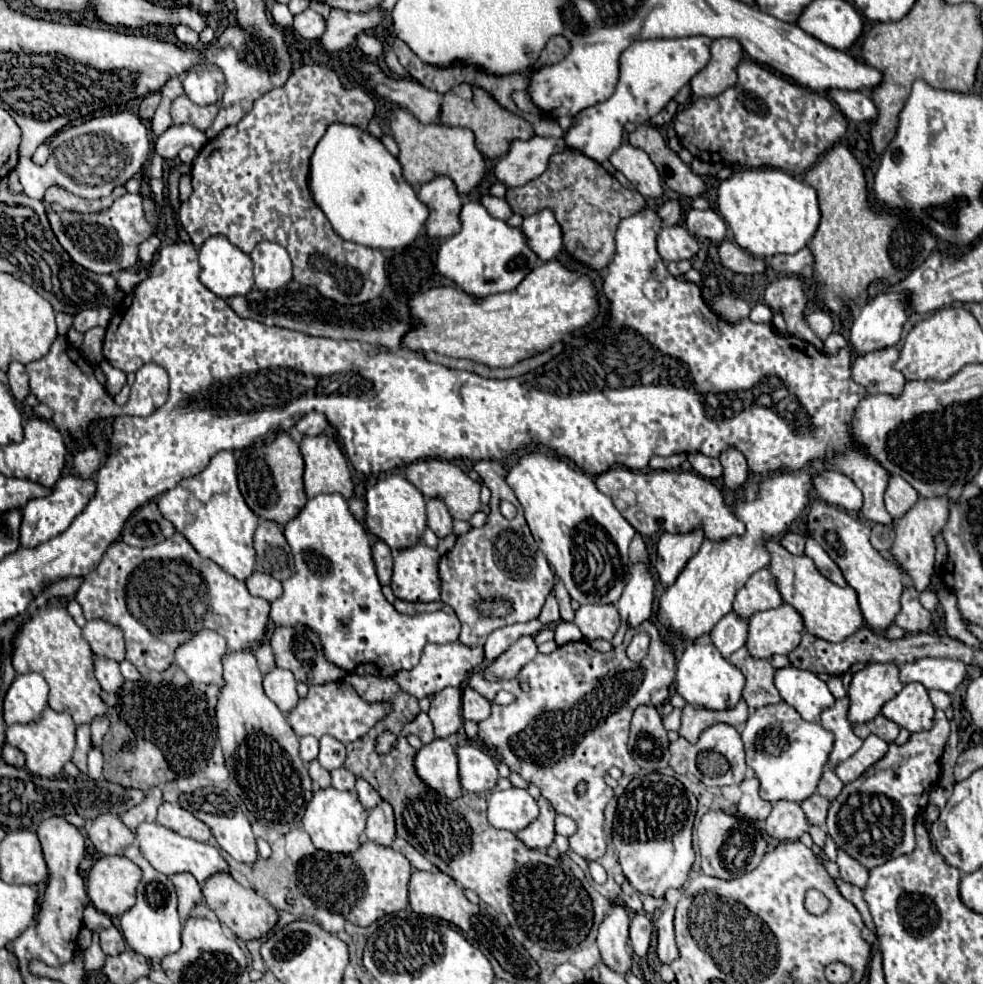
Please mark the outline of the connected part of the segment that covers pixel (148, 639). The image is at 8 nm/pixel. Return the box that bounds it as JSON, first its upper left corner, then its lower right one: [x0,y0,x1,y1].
[75,533,269,675]

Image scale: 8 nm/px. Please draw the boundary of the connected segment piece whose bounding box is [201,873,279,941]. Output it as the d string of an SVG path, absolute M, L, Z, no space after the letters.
M231 873L211 875L209 879L205 879L201 891L203 891L203 897L205 897L209 909L211 909L211 911L217 915L217 919L219 919L223 925L227 925L239 939L245 939L245 941L249 941L249 939L259 939L259 937L267 935L267 933L273 929L273 925L277 923L277 919L279 919L277 911L273 909L273 905L271 905L267 899L259 897L253 889L247 889L247 887L239 885L239 883L233 879Z

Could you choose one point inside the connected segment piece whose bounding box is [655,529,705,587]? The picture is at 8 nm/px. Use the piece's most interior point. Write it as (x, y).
(674, 550)

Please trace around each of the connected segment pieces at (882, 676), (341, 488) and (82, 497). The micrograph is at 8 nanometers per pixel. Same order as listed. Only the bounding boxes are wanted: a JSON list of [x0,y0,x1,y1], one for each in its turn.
[[847,663,901,723],[299,435,353,499],[21,475,97,547]]

